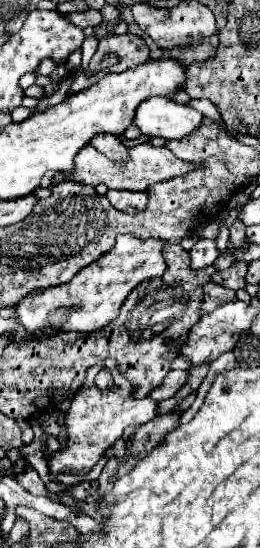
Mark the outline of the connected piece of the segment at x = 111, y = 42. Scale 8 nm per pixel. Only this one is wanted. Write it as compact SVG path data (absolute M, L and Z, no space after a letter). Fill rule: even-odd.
M106 34L100 38L100 44L98 44L98 50L94 54L94 60L92 60L92 70L96 68L96 64L100 62L100 58L104 54L118 54L120 56L120 64L104 70L104 72L124 72L128 68L134 68L138 64L144 64L148 60L148 46L146 42L136 36L136 34L122 34L122 36L116 36L116 34Z

